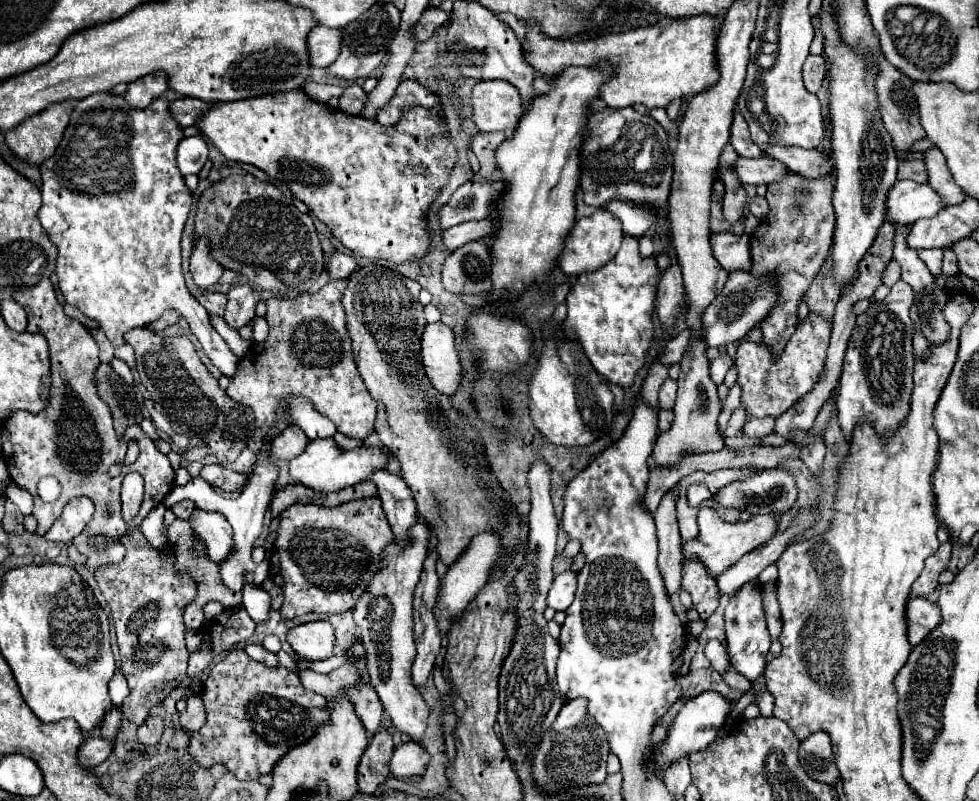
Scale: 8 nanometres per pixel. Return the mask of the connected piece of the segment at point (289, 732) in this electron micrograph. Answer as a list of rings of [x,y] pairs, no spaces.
[[[233,649],[225,659],[221,659],[203,683],[203,703],[207,711],[207,723],[191,737],[191,755],[203,767],[213,767],[217,763],[225,765],[239,779],[259,779],[273,771],[275,763],[293,747],[309,741],[317,729],[331,721],[327,701],[319,701],[319,695],[309,695],[301,685],[299,677],[285,667],[269,669],[263,663],[251,659],[245,649]]]

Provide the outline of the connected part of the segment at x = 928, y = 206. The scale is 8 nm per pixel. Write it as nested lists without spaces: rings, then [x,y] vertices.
[[[897,181],[885,199],[885,217],[895,225],[913,225],[921,217],[933,217],[943,203],[929,185]]]

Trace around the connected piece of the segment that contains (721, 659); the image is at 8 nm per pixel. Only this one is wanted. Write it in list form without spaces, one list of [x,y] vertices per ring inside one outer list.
[[[717,639],[707,641],[707,645],[705,645],[703,653],[705,653],[705,657],[709,659],[709,663],[711,663],[711,667],[713,667],[715,671],[723,673],[723,671],[727,669],[729,659],[725,657],[725,647],[723,647],[723,645],[721,645]]]

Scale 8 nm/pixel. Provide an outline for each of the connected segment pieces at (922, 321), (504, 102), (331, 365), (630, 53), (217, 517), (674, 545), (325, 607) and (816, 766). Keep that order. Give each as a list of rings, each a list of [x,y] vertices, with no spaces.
[[[897,227],[897,235],[895,235],[895,253],[893,257],[897,259],[897,263],[901,265],[901,279],[905,283],[911,285],[913,293],[915,293],[915,299],[913,299],[913,305],[911,305],[911,319],[915,321],[915,327],[923,333],[923,337],[927,339],[929,345],[939,345],[941,341],[945,343],[949,339],[949,323],[945,321],[943,317],[943,307],[947,305],[947,291],[945,289],[939,289],[935,287],[935,277],[929,273],[927,265],[919,259],[917,251],[911,249],[907,243],[905,243],[905,237],[907,237],[907,229],[909,227]]]
[[[479,81],[473,87],[473,121],[481,131],[513,133],[523,115],[519,91],[505,81]]]
[[[337,279],[327,283],[325,287],[321,287],[315,293],[301,293],[295,299],[287,299],[287,297],[271,297],[267,299],[267,323],[269,323],[269,335],[263,343],[253,343],[251,349],[247,351],[245,357],[241,357],[239,363],[239,371],[235,375],[235,379],[231,381],[227,395],[247,407],[253,409],[255,413],[255,429],[253,433],[257,435],[253,441],[253,433],[247,441],[249,449],[253,449],[257,453],[259,443],[263,441],[265,435],[269,435],[271,431],[277,435],[287,427],[287,413],[283,409],[283,399],[287,395],[295,395],[301,393],[307,399],[311,399],[311,403],[317,407],[319,413],[323,413],[325,417],[329,417],[337,429],[349,437],[367,437],[369,433],[373,433],[373,425],[375,425],[375,413],[377,413],[377,405],[373,401],[373,397],[367,393],[367,387],[357,371],[355,365],[355,357],[353,357],[353,347],[351,347],[351,337],[347,333],[347,319],[345,319],[345,309],[341,305],[343,293],[347,287],[347,279]]]
[[[697,15],[683,21],[657,23],[649,27],[627,29],[619,33],[603,33],[587,39],[551,39],[535,21],[521,21],[527,29],[523,53],[527,63],[543,77],[553,79],[565,67],[583,65],[597,67],[599,61],[609,61],[615,71],[599,89],[599,99],[607,107],[619,109],[633,103],[643,103],[647,109],[667,107],[677,97],[693,97],[715,85],[719,77],[715,65],[715,27],[717,19]]]
[[[193,509],[191,527],[205,541],[209,561],[221,565],[231,555],[231,549],[235,547],[233,529],[231,525],[227,525],[227,519],[221,513]]]
[[[669,489],[655,515],[653,515],[655,527],[657,527],[657,539],[659,539],[659,569],[665,581],[665,589],[669,593],[675,593],[681,589],[681,573],[683,565],[679,561],[681,557],[681,535],[677,525],[677,511],[675,511],[675,495],[673,489]]]
[[[367,497],[349,501],[337,507],[325,507],[315,503],[293,503],[281,513],[277,527],[273,553],[269,559],[269,577],[283,589],[281,615],[287,619],[305,613],[343,613],[351,611],[359,597],[369,589],[373,575],[381,569],[381,553],[393,543],[393,533],[387,525],[383,505],[379,497]]]
[[[817,731],[817,733],[809,735],[805,741],[801,741],[799,761],[801,761],[801,767],[815,781],[835,785],[835,781],[839,779],[839,771],[833,761],[831,739],[825,731]]]

